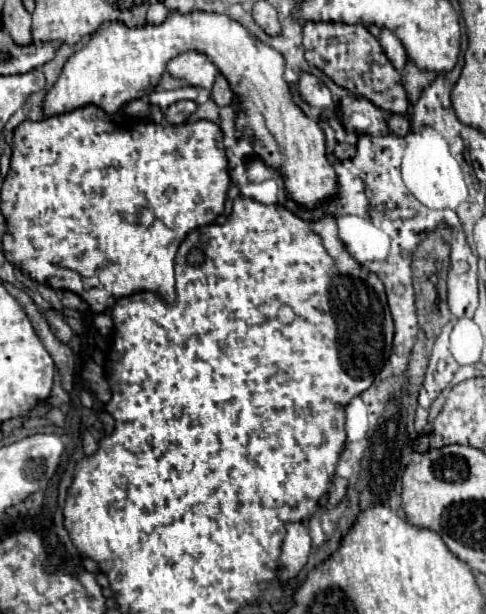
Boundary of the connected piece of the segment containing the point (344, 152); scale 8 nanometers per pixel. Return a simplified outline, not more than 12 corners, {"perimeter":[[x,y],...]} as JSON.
{"perimeter":[[338,143],[334,149],[336,159],[352,159],[356,147],[350,143]]}

